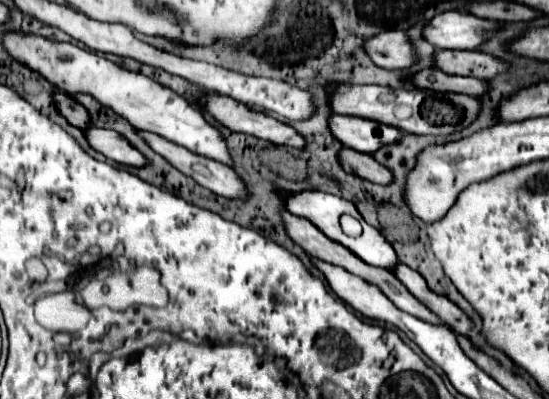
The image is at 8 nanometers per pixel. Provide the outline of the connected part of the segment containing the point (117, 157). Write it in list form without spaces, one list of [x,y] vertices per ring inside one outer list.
[[[90,127],[90,131],[84,131],[84,137],[88,141],[88,145],[92,149],[96,149],[98,153],[102,153],[106,159],[112,159],[116,163],[122,165],[134,165],[134,167],[142,167],[146,165],[146,159],[140,151],[136,151],[126,139],[122,139],[122,135],[118,135],[116,131],[110,129],[98,129],[98,127]]]

